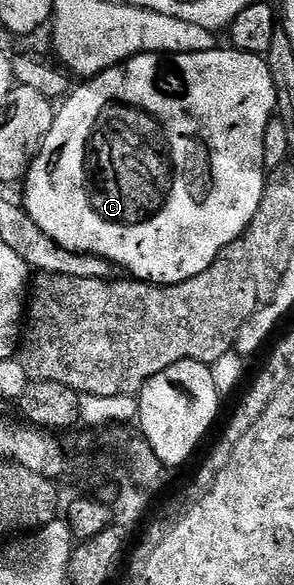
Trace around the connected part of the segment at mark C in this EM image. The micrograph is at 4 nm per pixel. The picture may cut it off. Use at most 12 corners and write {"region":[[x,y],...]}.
{"region":[[135,54],[23,179],[60,246],[154,286],[246,232],[267,57]]}

